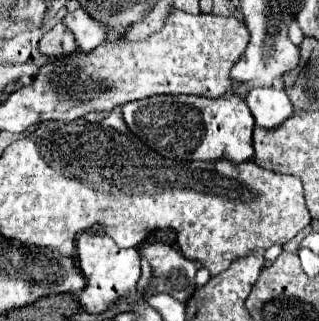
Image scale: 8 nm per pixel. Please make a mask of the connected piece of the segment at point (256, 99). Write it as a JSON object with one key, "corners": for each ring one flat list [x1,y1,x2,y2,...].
{"corners":[[251,88,247,98,245,98,255,124,263,128,273,128,279,126,289,114,293,114,293,104,283,88]]}

